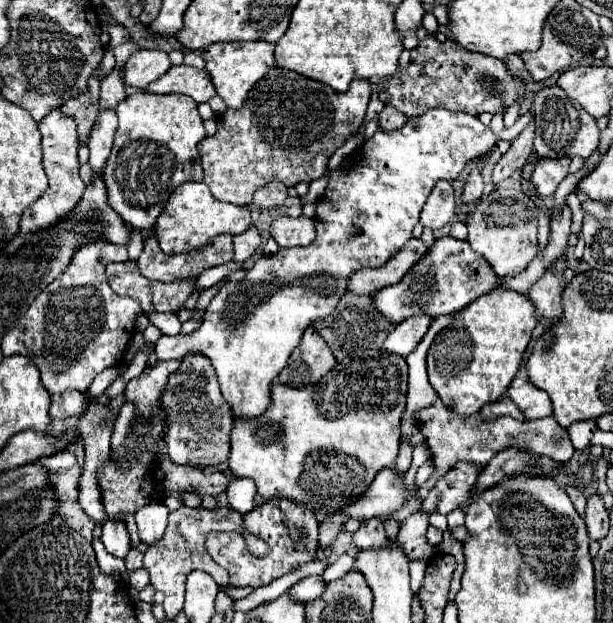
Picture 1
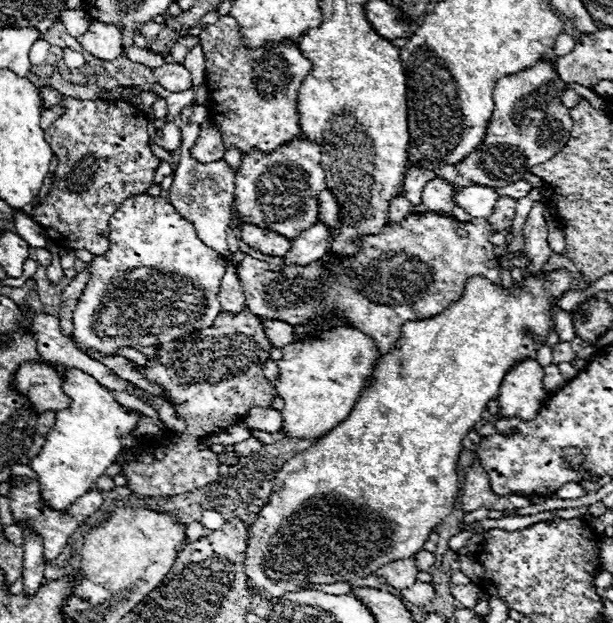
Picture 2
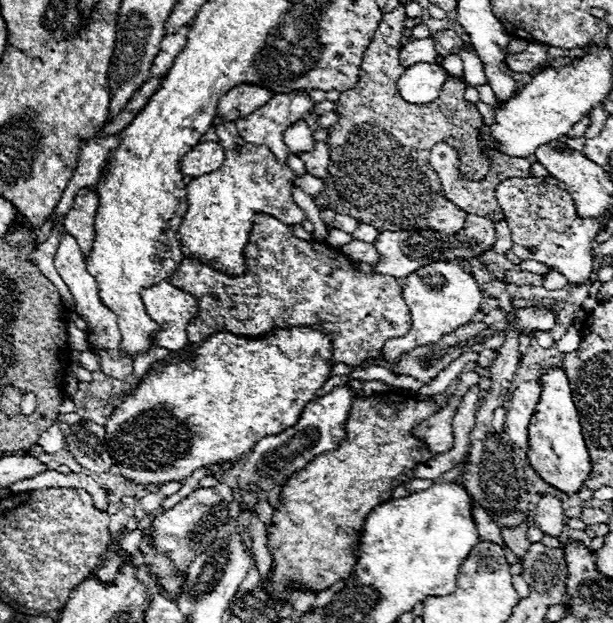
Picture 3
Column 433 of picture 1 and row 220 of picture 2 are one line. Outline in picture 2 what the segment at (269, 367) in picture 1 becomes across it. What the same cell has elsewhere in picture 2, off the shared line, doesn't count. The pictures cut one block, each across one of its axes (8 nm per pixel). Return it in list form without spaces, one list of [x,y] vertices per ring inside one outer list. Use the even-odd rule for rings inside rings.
[[[130,196],[110,218],[110,248],[90,264],[90,280],[74,310],[72,342],[78,350],[94,350],[102,356],[118,356],[118,348],[160,346],[190,332],[210,328],[222,312],[218,302],[224,260],[216,250],[206,246],[194,226],[182,218],[176,208],[162,196]]]

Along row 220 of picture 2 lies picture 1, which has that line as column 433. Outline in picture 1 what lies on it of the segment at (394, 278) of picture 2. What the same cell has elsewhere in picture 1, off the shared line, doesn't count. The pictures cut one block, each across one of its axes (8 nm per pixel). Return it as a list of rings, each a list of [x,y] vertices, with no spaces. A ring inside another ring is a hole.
[[[436,398],[426,410],[418,410],[414,420],[418,422],[418,428],[422,430],[424,440],[428,444],[430,456],[436,462],[436,468],[434,468],[432,476],[418,490],[420,500],[426,498],[426,494],[432,490],[432,486],[438,482],[438,478],[442,478],[456,462],[466,460],[466,462],[486,466],[492,460],[494,454],[498,454],[500,450],[504,450],[512,444],[528,446],[530,450],[536,450],[536,454],[548,456],[548,458],[552,458],[560,464],[566,464],[574,456],[574,446],[572,446],[566,430],[562,426],[558,426],[558,422],[554,422],[552,416],[540,418],[540,420],[528,420],[528,422],[518,422],[510,416],[500,416],[500,418],[486,420],[480,414],[464,418],[464,416],[454,414],[440,398]]]

